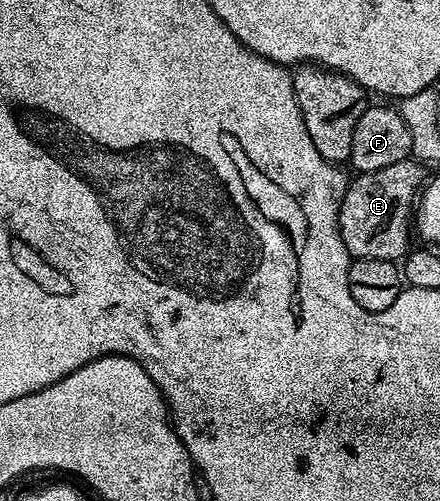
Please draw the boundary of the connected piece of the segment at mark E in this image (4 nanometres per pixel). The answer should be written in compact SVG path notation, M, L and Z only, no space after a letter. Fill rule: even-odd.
M414 159L392 163L390 167L381 167L381 171L360 173L350 178L339 204L339 234L352 258L398 262L407 256L407 240L413 237L413 225L410 220L403 221L403 216L407 208L409 213L416 204L424 184L424 166Z

